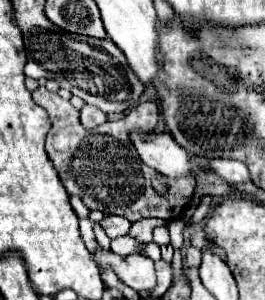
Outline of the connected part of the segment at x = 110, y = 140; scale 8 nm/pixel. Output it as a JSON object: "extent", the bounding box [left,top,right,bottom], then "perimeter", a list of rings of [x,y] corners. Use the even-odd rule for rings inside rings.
{"extent":[32,86,194,224],"perimeter":[[[40,86],[32,94],[34,102],[42,106],[50,114],[52,128],[46,138],[46,152],[66,188],[68,194],[76,194],[90,210],[100,210],[104,214],[124,216],[132,224],[142,218],[162,218],[171,221],[184,214],[186,204],[192,202],[194,180],[192,178],[178,178],[168,182],[168,194],[158,196],[152,188],[152,178],[162,178],[158,172],[154,174],[152,168],[146,164],[142,166],[140,156],[134,152],[130,144],[130,128],[152,130],[160,118],[158,106],[154,102],[142,102],[138,108],[130,110],[118,122],[106,122],[96,126],[94,130],[84,130],[78,120],[78,110],[56,92],[48,92]],[[124,164],[124,166],[122,166]]]}

